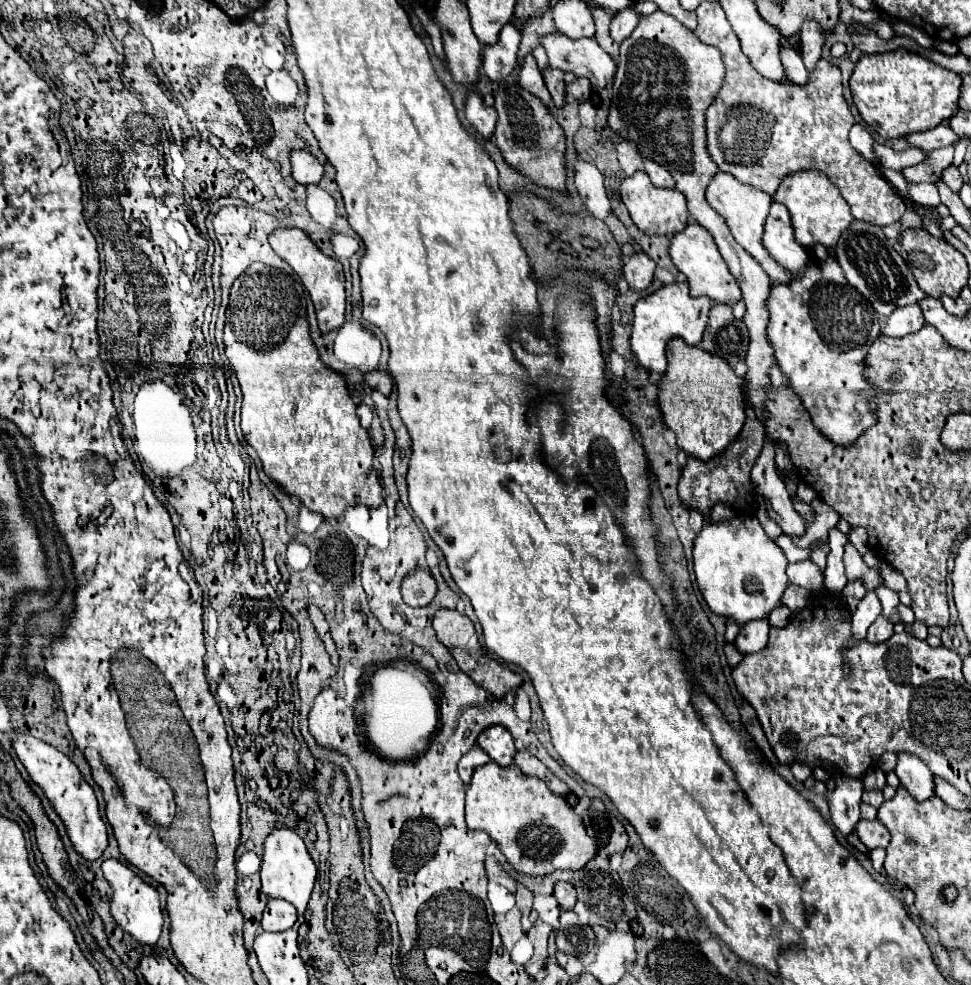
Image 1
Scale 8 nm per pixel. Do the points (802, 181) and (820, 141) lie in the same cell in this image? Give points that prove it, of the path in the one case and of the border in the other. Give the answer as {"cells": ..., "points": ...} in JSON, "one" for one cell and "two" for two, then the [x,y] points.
{"cells":"two","points":[[773,197],[779,188],[780,182],[786,176],[814,169],[828,176],[830,182],[840,191],[842,198],[846,200],[850,209]]}

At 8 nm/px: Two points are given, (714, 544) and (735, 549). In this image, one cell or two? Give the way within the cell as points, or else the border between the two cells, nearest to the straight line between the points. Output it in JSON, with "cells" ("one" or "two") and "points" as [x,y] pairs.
{"cells":"one","points":[[725,543]]}

